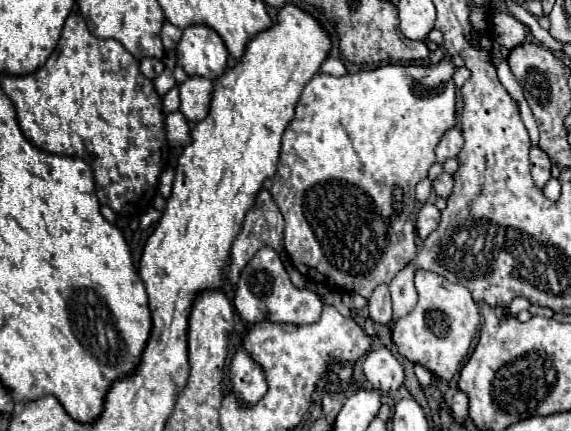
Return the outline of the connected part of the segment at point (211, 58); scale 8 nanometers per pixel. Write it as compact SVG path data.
M189 25L177 45L177 63L187 75L217 79L227 67L229 51L209 25Z

